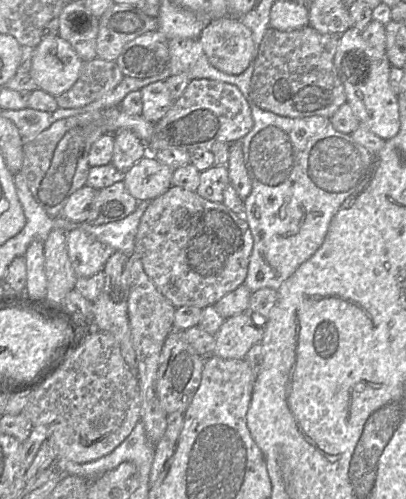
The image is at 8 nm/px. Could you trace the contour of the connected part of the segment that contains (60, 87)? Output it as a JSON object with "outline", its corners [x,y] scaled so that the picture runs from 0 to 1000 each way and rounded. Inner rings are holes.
{"outline":[[[118,70],[84,94],[71,144],[91,176],[140,192],[190,162],[204,126],[170,84],[145,70]]]}

